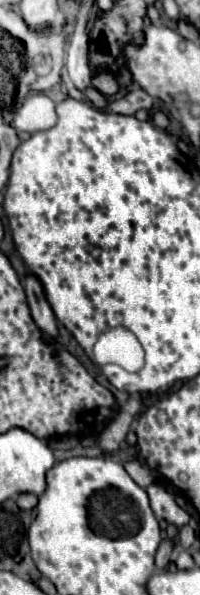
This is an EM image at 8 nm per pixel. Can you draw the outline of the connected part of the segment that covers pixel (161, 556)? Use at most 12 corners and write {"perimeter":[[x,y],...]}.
{"perimeter":[[163,540],[155,554],[155,566],[159,570],[169,566],[173,542]]}

